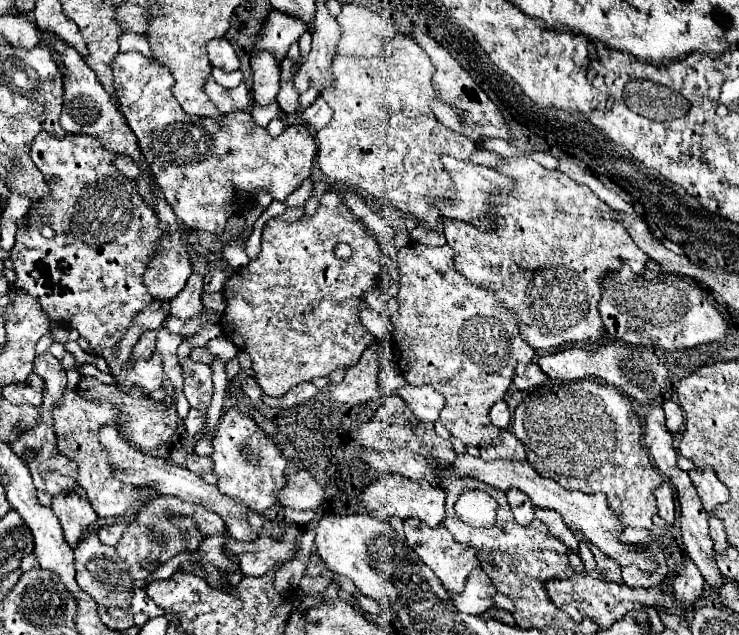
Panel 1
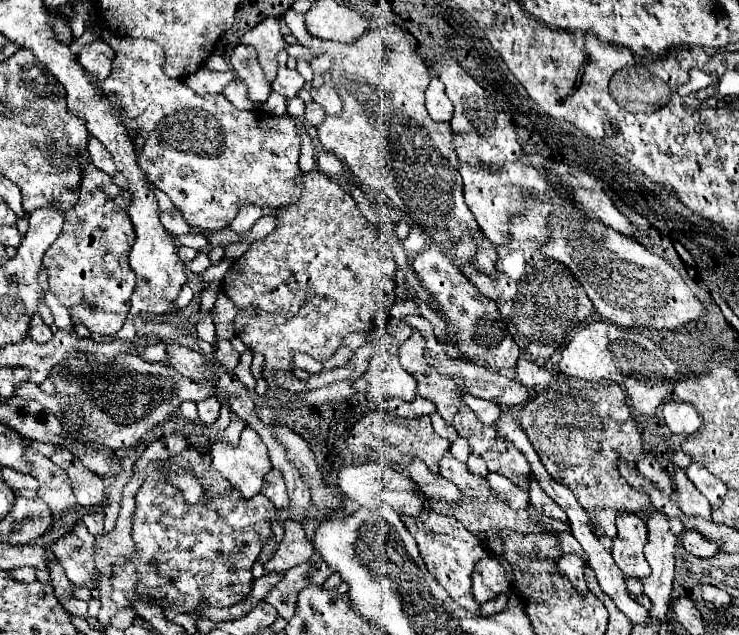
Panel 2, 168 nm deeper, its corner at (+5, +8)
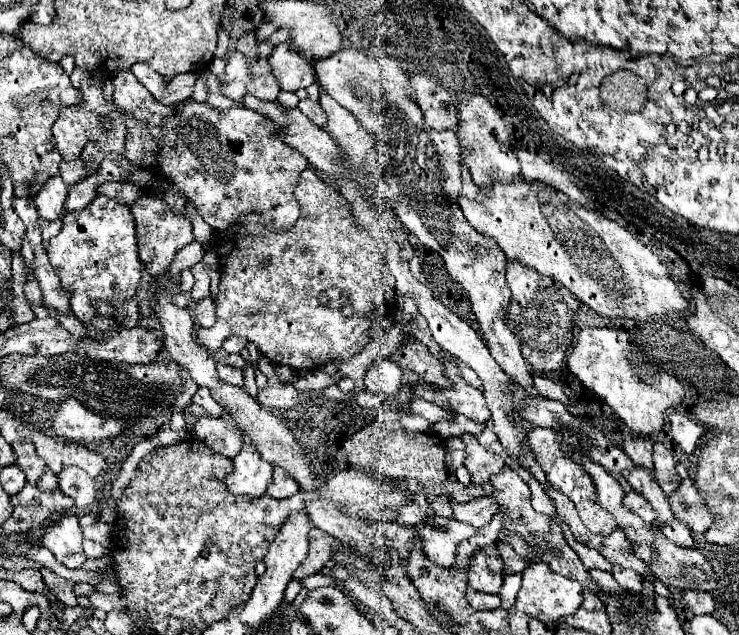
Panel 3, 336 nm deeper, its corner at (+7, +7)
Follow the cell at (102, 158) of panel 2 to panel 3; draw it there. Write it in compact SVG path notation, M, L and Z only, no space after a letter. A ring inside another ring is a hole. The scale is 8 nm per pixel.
M82 157L73 163L65 163L65 161L62 161L59 168L61 177L68 186L77 183L89 169L94 173L98 173L99 171L99 167L95 161L88 161L84 164L84 162L82 163Z

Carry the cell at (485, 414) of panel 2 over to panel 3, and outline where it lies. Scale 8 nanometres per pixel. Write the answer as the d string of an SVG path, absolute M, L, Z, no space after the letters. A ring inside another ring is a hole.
M459 377L459 385L453 385L453 389L449 387L449 393L443 393L449 407L453 409L453 413L465 415L475 423L483 423L489 421L491 411L485 405L485 397L479 389L475 389L473 385L469 385L465 379Z

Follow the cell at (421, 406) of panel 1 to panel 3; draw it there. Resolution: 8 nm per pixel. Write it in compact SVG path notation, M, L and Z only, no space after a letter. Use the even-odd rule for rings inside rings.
M381 359L383 365L369 367L365 375L365 389L371 393L383 393L383 395L395 395L401 389L401 369L393 359Z

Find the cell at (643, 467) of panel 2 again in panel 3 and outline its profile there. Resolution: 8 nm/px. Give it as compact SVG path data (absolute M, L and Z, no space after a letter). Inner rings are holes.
M625 439L623 451L633 459L635 465L653 467L653 443L651 439Z

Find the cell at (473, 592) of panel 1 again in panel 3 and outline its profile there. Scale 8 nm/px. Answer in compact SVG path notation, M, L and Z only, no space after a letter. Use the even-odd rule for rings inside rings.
M475 551L467 571L469 587L483 593L499 593L503 585L503 559L499 551Z

